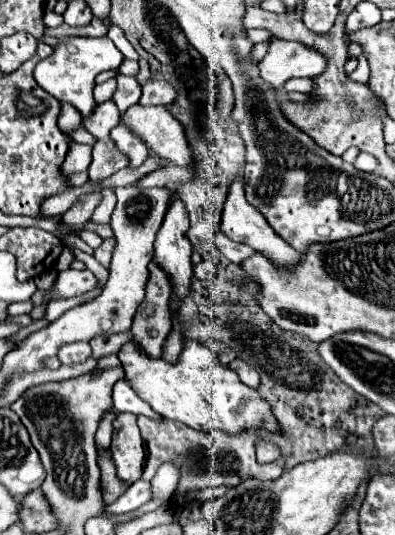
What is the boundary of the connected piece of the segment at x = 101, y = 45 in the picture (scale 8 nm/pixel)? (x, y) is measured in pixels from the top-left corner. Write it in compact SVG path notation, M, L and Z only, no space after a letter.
M108 36L100 38L66 38L62 40L54 52L40 60L34 68L34 80L38 86L42 86L48 94L52 94L60 102L70 102L80 114L82 120L94 112L94 78L104 70L116 70L122 64L122 54L114 46L114 42Z

